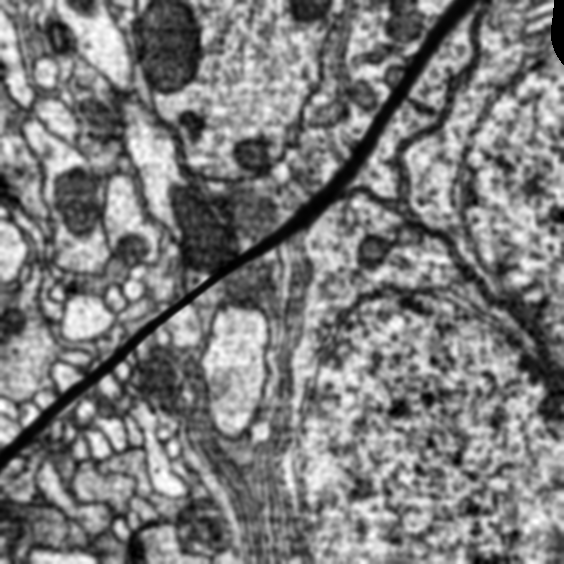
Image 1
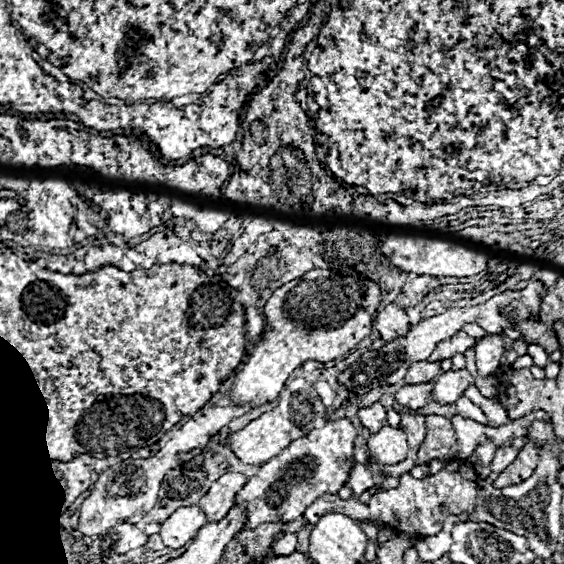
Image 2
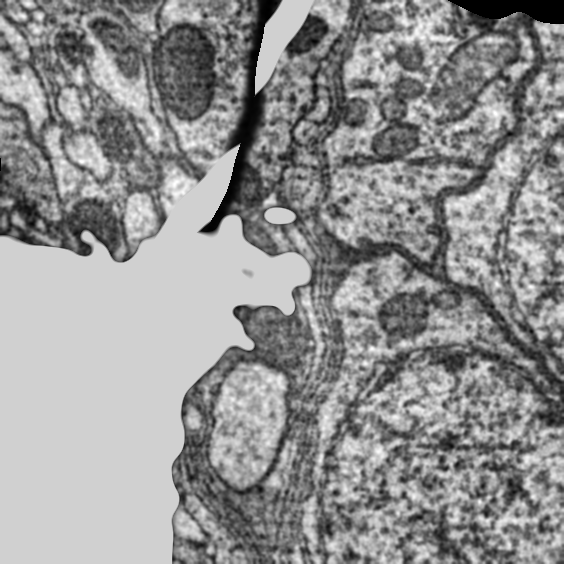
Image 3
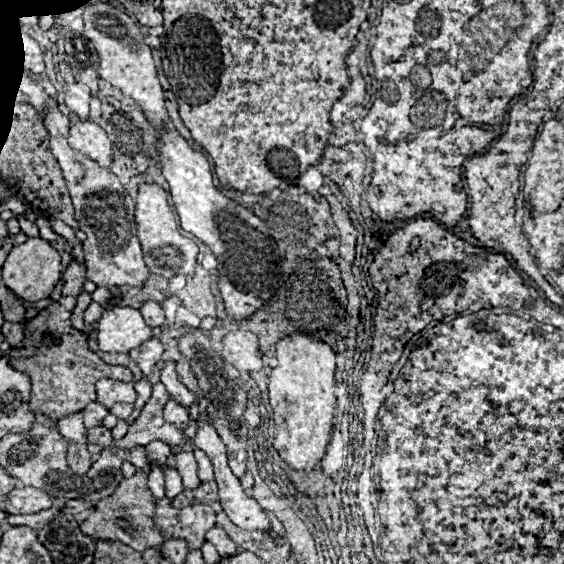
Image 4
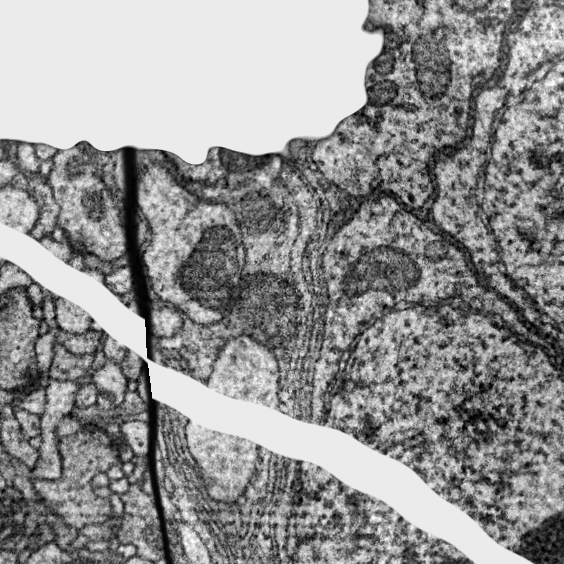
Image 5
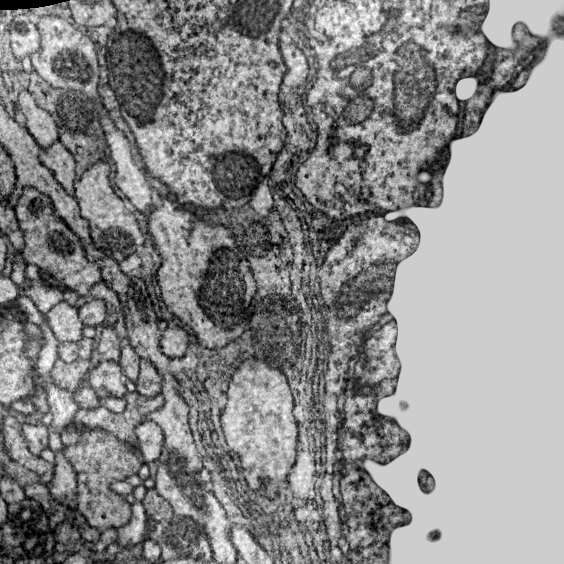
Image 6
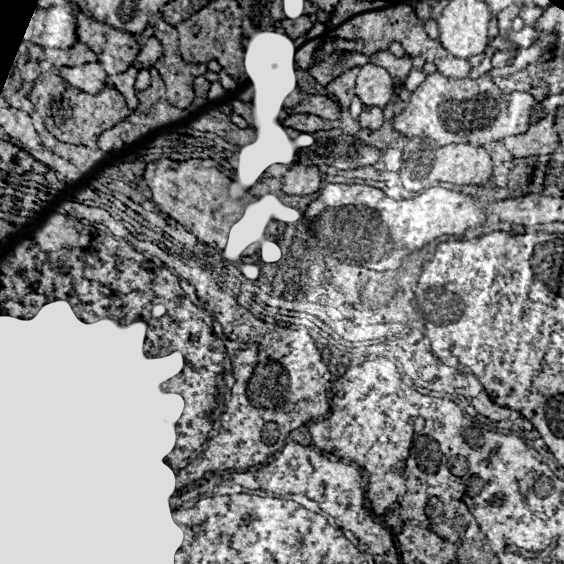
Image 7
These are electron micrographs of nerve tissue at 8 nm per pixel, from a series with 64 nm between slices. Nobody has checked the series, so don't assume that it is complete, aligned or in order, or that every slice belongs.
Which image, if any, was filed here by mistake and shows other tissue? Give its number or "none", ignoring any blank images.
none

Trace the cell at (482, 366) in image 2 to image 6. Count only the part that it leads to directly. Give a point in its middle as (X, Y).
(151, 438)

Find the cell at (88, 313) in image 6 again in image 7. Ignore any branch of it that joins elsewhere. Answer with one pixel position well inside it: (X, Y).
(371, 118)

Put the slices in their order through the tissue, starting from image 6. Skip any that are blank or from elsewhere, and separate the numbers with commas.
6, 5, 2, 7, 3, 4, 1

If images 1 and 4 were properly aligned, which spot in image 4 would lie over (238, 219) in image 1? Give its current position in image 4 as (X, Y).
(274, 225)

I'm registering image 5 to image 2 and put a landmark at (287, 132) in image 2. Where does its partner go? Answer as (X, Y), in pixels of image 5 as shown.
(428, 276)

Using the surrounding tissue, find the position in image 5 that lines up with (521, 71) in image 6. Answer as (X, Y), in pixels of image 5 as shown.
(535, 83)

